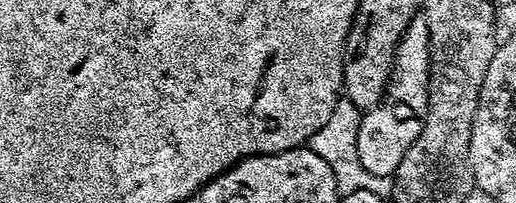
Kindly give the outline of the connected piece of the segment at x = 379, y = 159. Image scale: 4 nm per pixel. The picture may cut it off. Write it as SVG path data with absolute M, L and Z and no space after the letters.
M425 17L413 18L396 48L396 60L390 73L390 83L386 85L386 94L376 108L365 111L362 115L360 132L356 138L356 152L360 156L360 164L372 172L372 176L389 178L400 168L400 160L404 160L404 152L416 144L420 132L428 116L428 100L430 99L430 37Z

